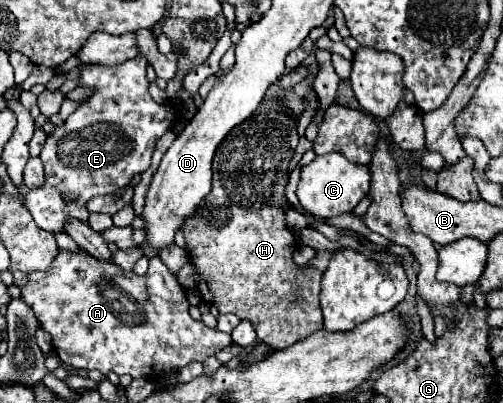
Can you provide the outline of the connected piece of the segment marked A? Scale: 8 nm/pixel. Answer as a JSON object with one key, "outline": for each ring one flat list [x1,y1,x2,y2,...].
{"outline":[[59,251,49,271,29,273,27,285,21,287,21,299,35,311,41,329,51,335,53,351,65,365,85,371,97,369,103,375,115,371,119,375,157,379,163,369,171,371,185,367,189,361,203,361,233,343,229,333,209,329,189,315,191,305,177,277,169,273,159,257,151,257,149,271,139,277,133,271,119,269,111,261,99,261,87,251]]}

